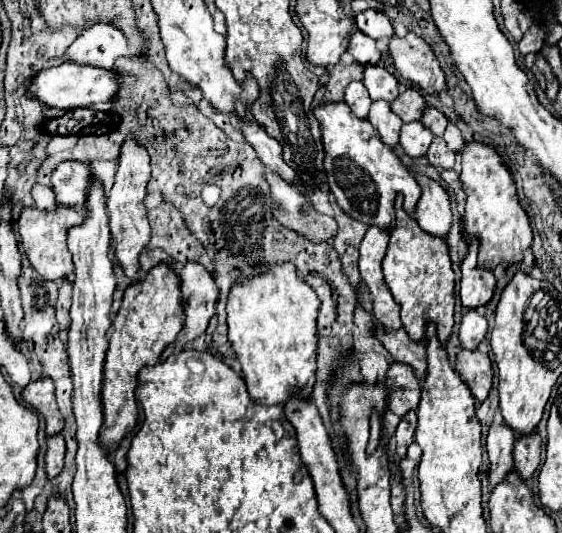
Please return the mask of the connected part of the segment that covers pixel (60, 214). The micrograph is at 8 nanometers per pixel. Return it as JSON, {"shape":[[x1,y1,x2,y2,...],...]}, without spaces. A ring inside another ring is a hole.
{"shape":[[25,207,21,217,19,217,19,233,23,239,25,253,31,261,31,265,49,281,59,281,65,279,73,273,73,261,67,249,67,231,69,227,75,227,85,219,83,211,71,209,71,207,57,207,55,211,41,211,33,207]]}

